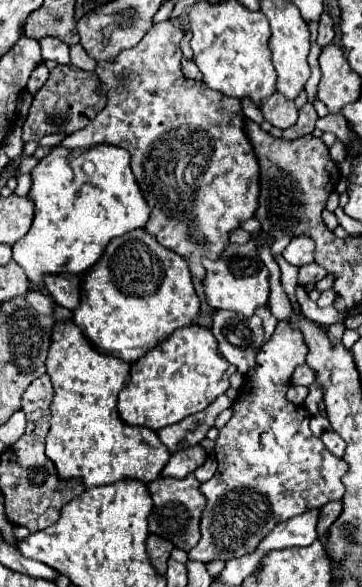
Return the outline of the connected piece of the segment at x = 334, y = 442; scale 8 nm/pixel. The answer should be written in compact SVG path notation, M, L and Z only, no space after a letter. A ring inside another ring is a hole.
M325 431L325 433L321 435L321 441L325 443L325 447L327 447L335 457L343 457L345 441L343 441L335 431Z

